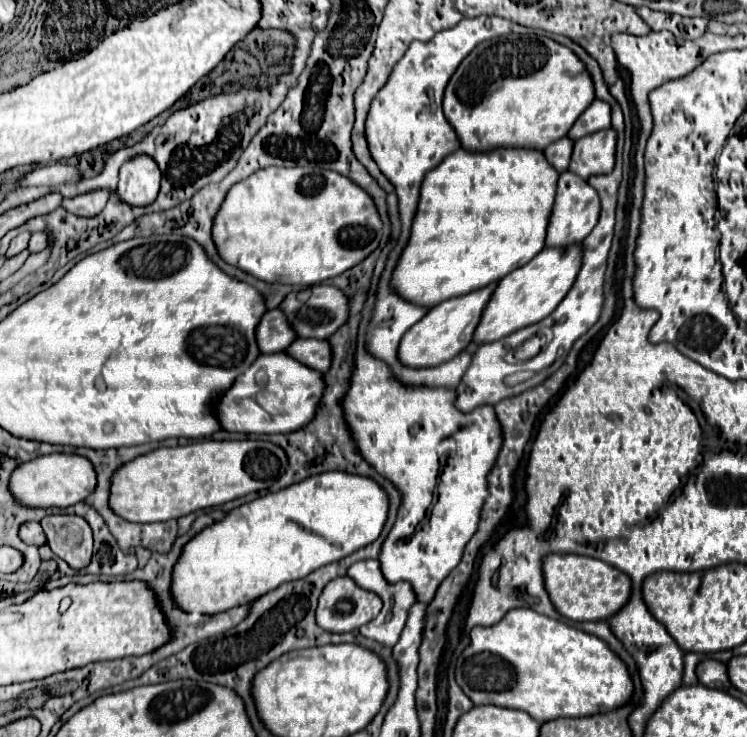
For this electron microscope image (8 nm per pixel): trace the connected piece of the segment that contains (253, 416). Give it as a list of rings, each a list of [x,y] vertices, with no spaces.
[[[286,353],[258,355],[216,403],[216,419],[220,429],[230,433],[292,433],[312,421],[322,389],[322,373],[310,371],[310,367],[304,367]]]

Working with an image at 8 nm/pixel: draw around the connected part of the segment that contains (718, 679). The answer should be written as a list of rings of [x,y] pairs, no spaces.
[[[704,659],[702,663],[698,663],[696,667],[696,677],[702,685],[712,687],[712,689],[730,689],[730,681],[728,681],[728,671],[726,665],[714,659]]]

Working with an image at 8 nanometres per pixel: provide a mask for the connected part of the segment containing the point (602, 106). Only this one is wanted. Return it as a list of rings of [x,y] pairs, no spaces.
[[[594,101],[580,117],[578,121],[572,125],[572,129],[568,131],[568,137],[572,141],[580,139],[580,137],[586,137],[590,133],[596,133],[596,131],[602,131],[610,127],[610,107],[604,103],[604,101]]]

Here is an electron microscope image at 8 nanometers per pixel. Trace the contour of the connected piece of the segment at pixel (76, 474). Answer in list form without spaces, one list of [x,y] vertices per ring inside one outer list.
[[[52,453],[42,455],[32,461],[16,467],[8,481],[8,491],[16,503],[24,507],[70,507],[84,501],[92,487],[96,487],[96,471],[92,471],[92,463],[80,455]]]

